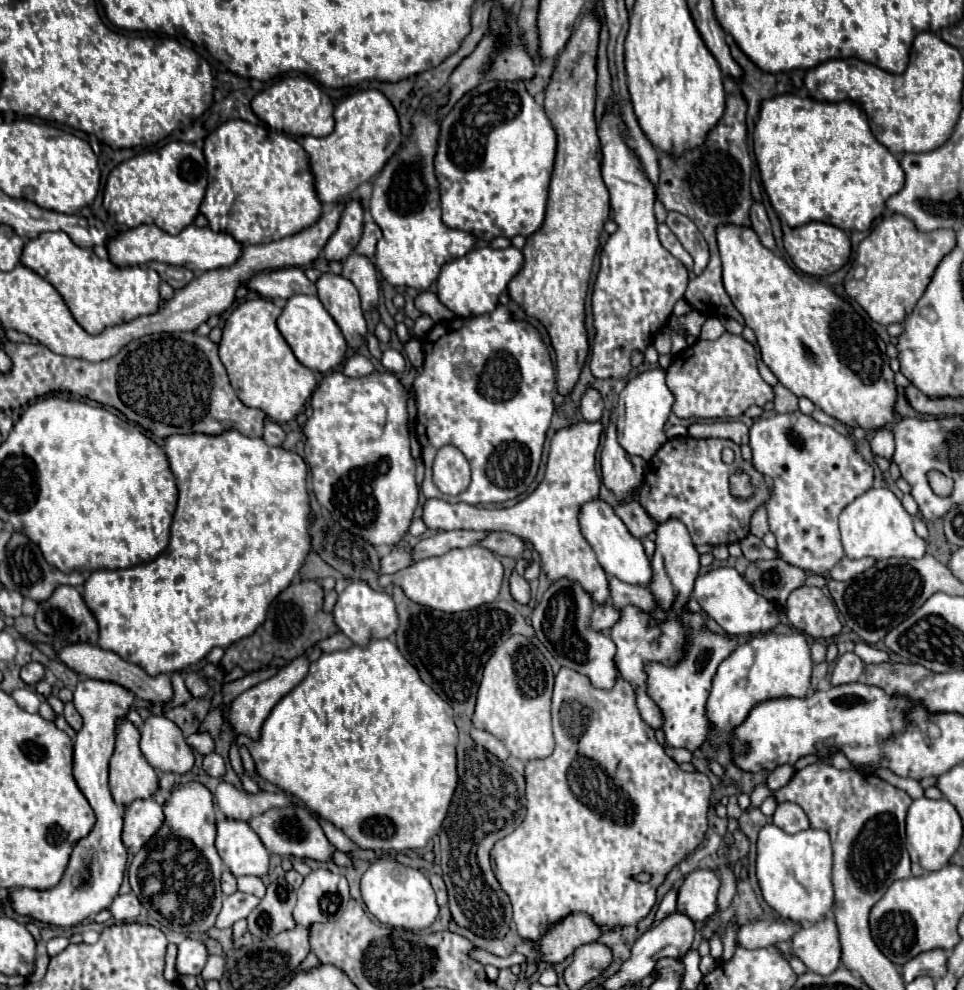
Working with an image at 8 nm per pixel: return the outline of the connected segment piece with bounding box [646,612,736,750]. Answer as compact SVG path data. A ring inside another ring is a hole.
M686 612L680 616L682 622L686 622L690 626L690 644L686 650L686 656L682 658L680 664L668 668L662 664L648 664L646 672L648 672L648 696L660 706L662 714L664 714L664 734L666 734L666 742L668 746L674 748L688 748L688 750L696 750L700 748L700 744L708 738L708 730L710 724L704 716L704 708L706 708L706 700L710 694L710 686L712 686L712 678L716 674L716 668L720 666L720 662L724 658L730 656L730 652L736 646L736 640L730 640L722 634L714 634L704 626L704 614L696 614L696 612Z

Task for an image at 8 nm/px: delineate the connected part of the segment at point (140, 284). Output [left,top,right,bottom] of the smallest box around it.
[22,232,160,334]

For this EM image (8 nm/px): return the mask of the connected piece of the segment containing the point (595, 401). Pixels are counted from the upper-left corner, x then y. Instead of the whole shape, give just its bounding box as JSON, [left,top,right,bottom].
[580,386,604,422]

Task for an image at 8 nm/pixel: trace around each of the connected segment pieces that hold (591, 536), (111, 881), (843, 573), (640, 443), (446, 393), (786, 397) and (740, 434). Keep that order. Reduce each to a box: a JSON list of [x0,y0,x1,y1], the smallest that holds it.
[[578,498,652,586],[10,678,134,926],[830,556,874,580],[616,370,674,460],[414,304,555,504],[774,384,798,412],[688,422,750,444]]

